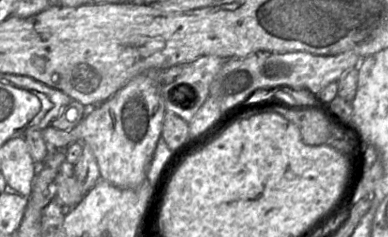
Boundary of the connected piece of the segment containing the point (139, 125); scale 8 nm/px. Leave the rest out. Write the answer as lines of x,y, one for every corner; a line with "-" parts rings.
146,73
134,77
110,99
94,106
73,129
58,130
49,125
41,133
51,149
67,148
75,142
87,144
96,158
100,180
133,189
146,179
165,112
155,73

